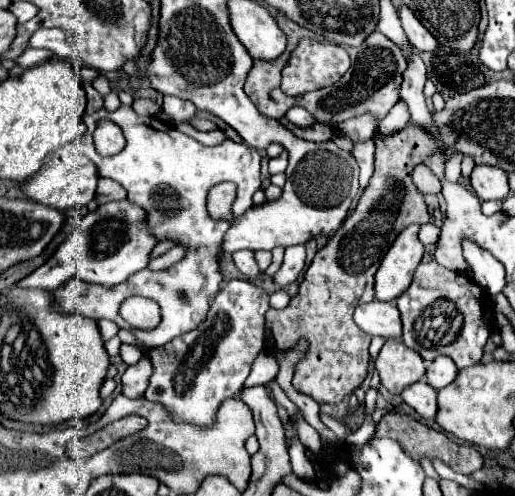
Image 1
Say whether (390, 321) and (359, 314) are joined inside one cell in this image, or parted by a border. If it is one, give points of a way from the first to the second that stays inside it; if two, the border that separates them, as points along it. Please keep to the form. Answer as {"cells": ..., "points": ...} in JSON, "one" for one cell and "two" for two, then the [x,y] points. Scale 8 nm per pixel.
{"cells":"one","points":[[375,319]]}

